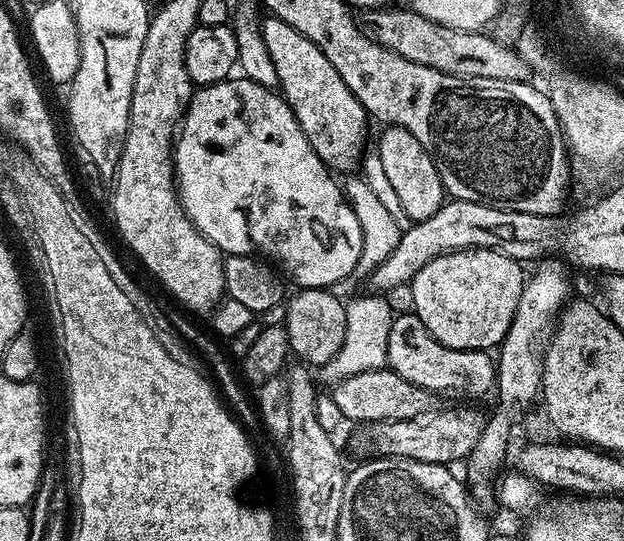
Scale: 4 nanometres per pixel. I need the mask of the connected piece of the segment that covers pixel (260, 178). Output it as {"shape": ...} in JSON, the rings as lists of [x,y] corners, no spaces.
{"shape":[[[230,76],[224,82],[200,87],[194,93],[193,99],[189,101],[189,107],[185,109],[185,116],[181,120],[179,133],[175,138],[173,169],[177,183],[177,197],[181,199],[185,215],[195,224],[195,228],[204,238],[211,240],[211,244],[215,244],[218,250],[226,255],[257,255],[270,263],[278,262],[281,265],[280,273],[285,276],[290,274],[298,282],[296,285],[301,288],[333,288],[336,287],[336,282],[341,282],[345,277],[349,278],[354,273],[360,256],[360,245],[363,244],[359,220],[356,219],[355,212],[343,193],[338,179],[333,179],[336,177],[329,167],[323,164],[323,160],[319,160],[307,136],[303,136],[303,128],[299,128],[299,120],[295,120],[285,99],[270,87],[255,84],[244,76]]]}

